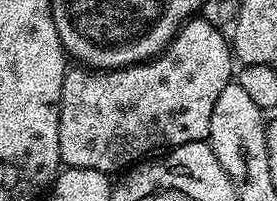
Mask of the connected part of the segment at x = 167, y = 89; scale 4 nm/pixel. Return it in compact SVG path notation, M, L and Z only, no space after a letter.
M193 16L189 21L178 32L175 34L175 39L164 48L163 53L154 57L147 59L146 62L139 62L136 66L125 66L120 70L93 70L90 68L84 68L78 64L72 65L68 69L67 74L63 77L63 83L61 84L61 104L59 105L59 161L64 167L67 168L89 168L90 170L96 170L102 174L111 176L114 175L114 170L119 170L118 172L126 171L128 168L144 161L148 156L154 155L156 152L166 151L168 148L174 148L180 146L181 144L189 144L190 142L202 142L207 140L210 136L210 116L213 113L213 106L217 101L217 96L220 95L221 90L233 82L233 70L231 74L231 62L233 63L233 51L231 49L231 43L229 41L228 35L224 33L222 29L214 27L213 24L209 24L202 16Z

